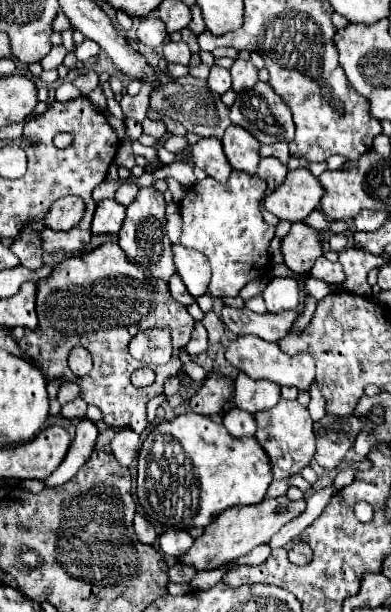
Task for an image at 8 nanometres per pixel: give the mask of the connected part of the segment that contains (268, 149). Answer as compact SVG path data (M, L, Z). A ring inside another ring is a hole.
M287 143L261 145L261 157L277 157L281 163L287 163L287 159L289 159L289 149L287 149Z

